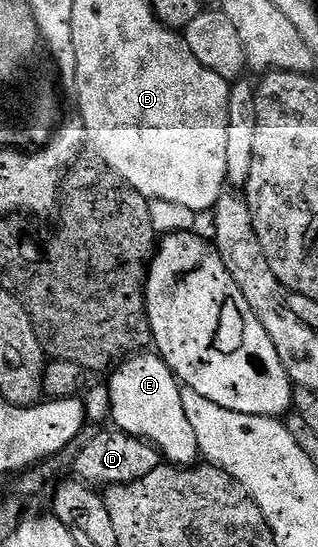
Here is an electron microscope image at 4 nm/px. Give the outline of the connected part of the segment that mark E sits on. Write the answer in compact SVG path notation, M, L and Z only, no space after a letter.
M135 354L109 373L113 427L119 432L127 432L129 436L143 437L161 452L167 465L193 465L200 453L196 434L188 423L188 414L184 414L180 381L161 356L146 355L150 354Z

